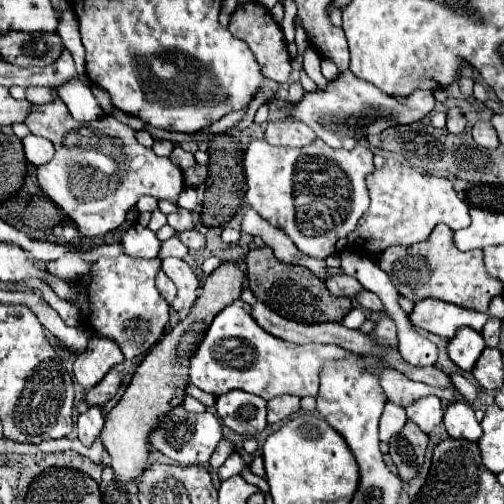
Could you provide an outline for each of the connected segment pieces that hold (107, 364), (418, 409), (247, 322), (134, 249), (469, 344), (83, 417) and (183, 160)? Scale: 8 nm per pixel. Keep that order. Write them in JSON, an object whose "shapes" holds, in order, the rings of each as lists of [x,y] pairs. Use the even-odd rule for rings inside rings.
{"shapes":[[[[91,335],[89,337],[89,347],[85,353],[81,353],[75,359],[73,365],[73,373],[75,379],[79,381],[79,385],[89,391],[93,389],[111,367],[123,363],[123,355],[121,349],[107,337],[99,337],[99,335]]],[[[427,395],[415,401],[411,407],[407,407],[409,421],[413,421],[427,435],[431,435],[431,431],[443,421],[443,413],[445,413],[445,407],[435,395]]],[[[235,301],[213,319],[209,331],[205,333],[205,339],[191,359],[189,379],[195,387],[209,391],[215,397],[231,389],[259,395],[265,401],[283,393],[305,397],[319,391],[319,373],[325,361],[337,361],[351,355],[351,351],[339,345],[297,345],[281,341],[279,337],[271,337],[253,321],[253,317],[243,309],[241,301]]],[[[133,225],[131,229],[127,229],[121,245],[127,255],[141,259],[155,259],[161,249],[161,241],[157,239],[157,235],[143,225]]],[[[463,327],[449,341],[447,353],[463,371],[473,371],[473,367],[475,367],[477,359],[481,357],[483,349],[485,349],[485,341],[483,341],[481,333],[473,331],[469,327]]],[[[91,407],[89,411],[81,413],[77,419],[77,431],[79,431],[79,441],[89,447],[103,431],[103,413],[99,407]]],[[[179,145],[173,149],[173,153],[169,155],[169,159],[171,159],[177,167],[181,167],[181,169],[187,169],[187,167],[193,167],[193,165],[195,165],[193,155],[187,153],[187,151],[183,151]]]]}

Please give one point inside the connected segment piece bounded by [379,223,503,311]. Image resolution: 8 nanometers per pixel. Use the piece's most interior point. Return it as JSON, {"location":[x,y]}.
{"location":[435,268]}

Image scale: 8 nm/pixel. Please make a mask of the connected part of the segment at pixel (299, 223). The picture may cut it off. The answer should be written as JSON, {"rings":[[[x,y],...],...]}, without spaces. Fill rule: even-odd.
{"rings":[[[253,139],[245,151],[245,179],[247,179],[247,203],[273,227],[283,229],[297,249],[309,257],[327,259],[337,253],[339,241],[347,239],[347,235],[355,229],[359,217],[369,207],[369,195],[365,187],[365,177],[373,173],[373,153],[371,149],[359,141],[353,151],[333,149],[325,145],[321,139],[315,139],[311,145],[301,149],[281,149],[269,145],[265,139]]]}

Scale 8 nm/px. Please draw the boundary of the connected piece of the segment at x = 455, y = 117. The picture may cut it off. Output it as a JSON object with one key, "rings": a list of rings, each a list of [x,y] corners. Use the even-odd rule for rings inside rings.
{"rings":[[[457,105],[449,107],[449,111],[447,111],[447,129],[451,133],[461,133],[465,129],[465,117]]]}

